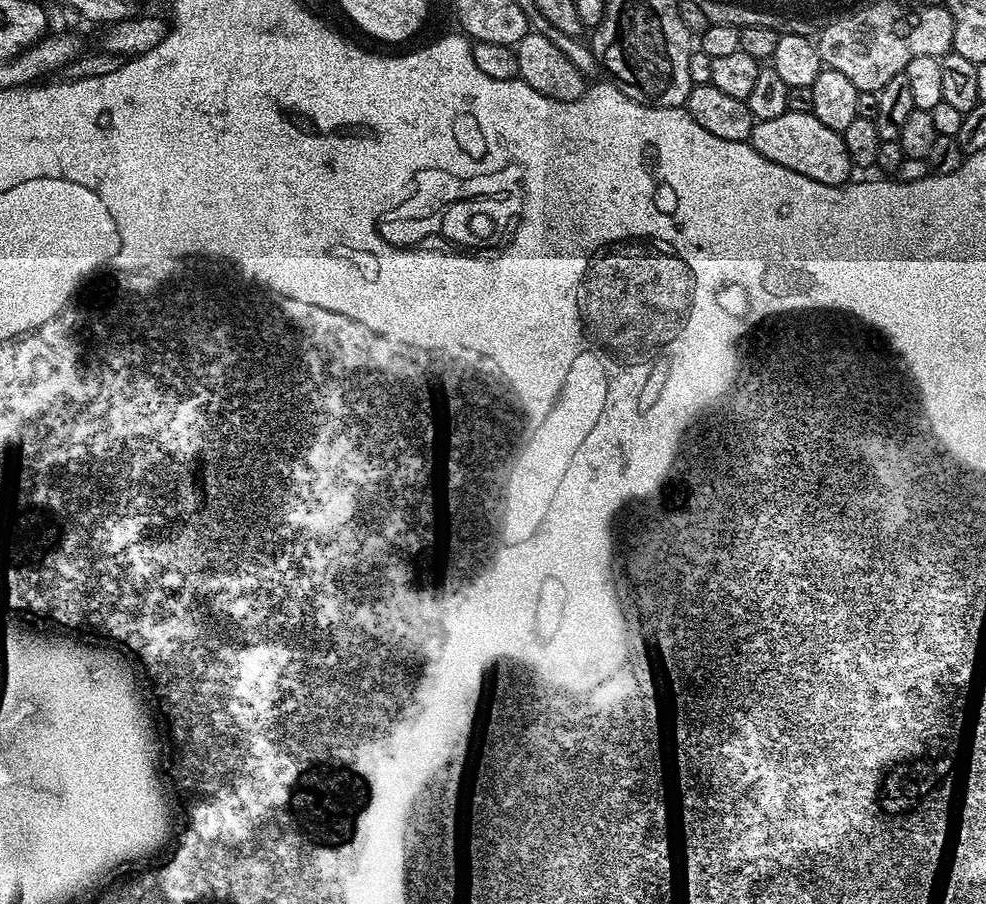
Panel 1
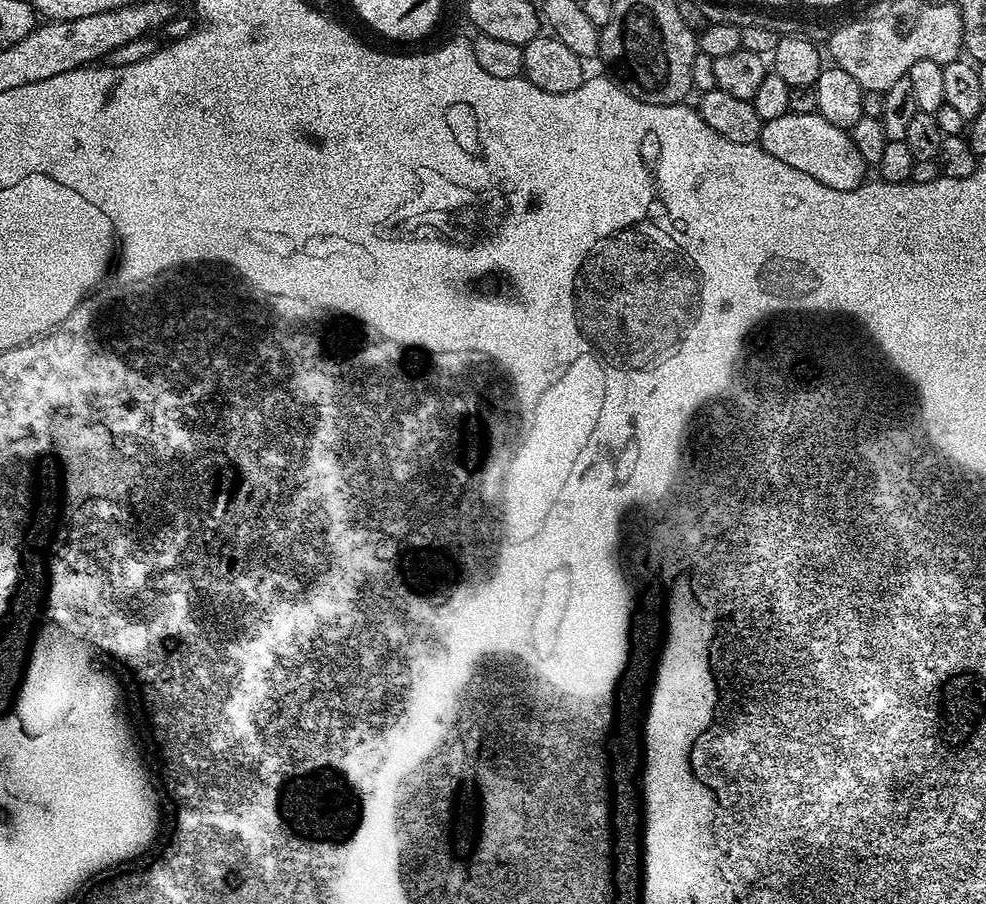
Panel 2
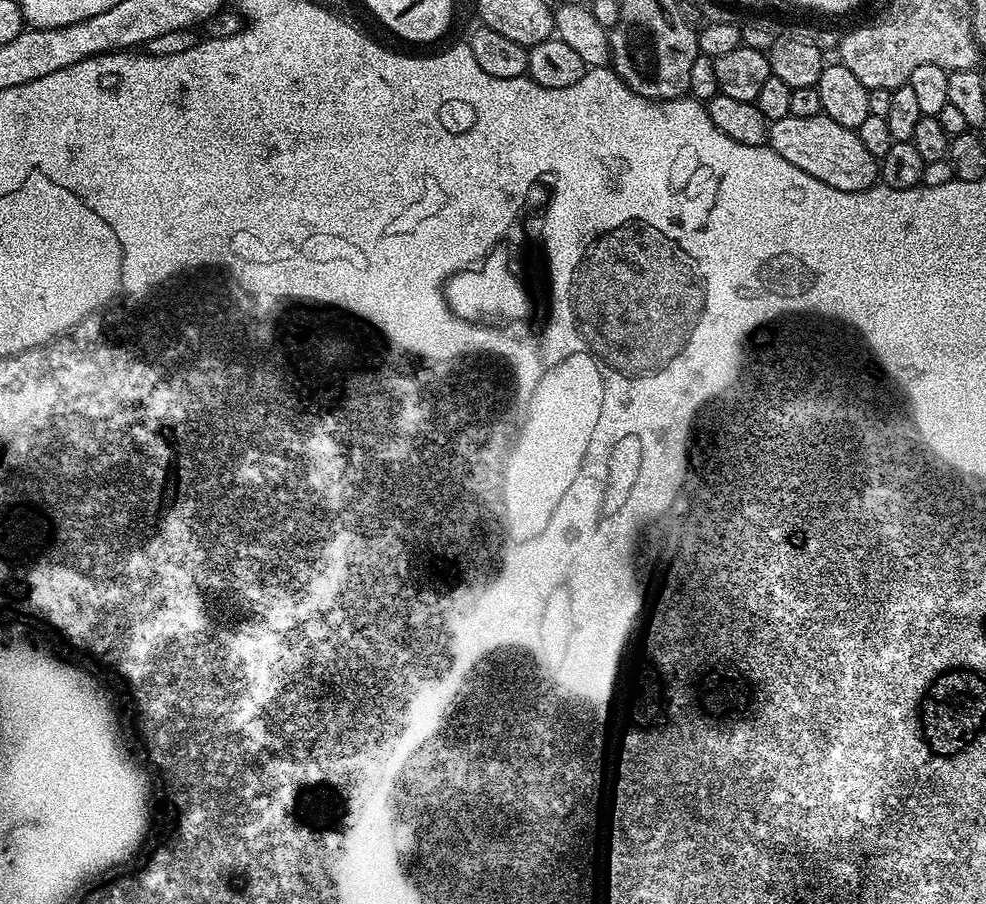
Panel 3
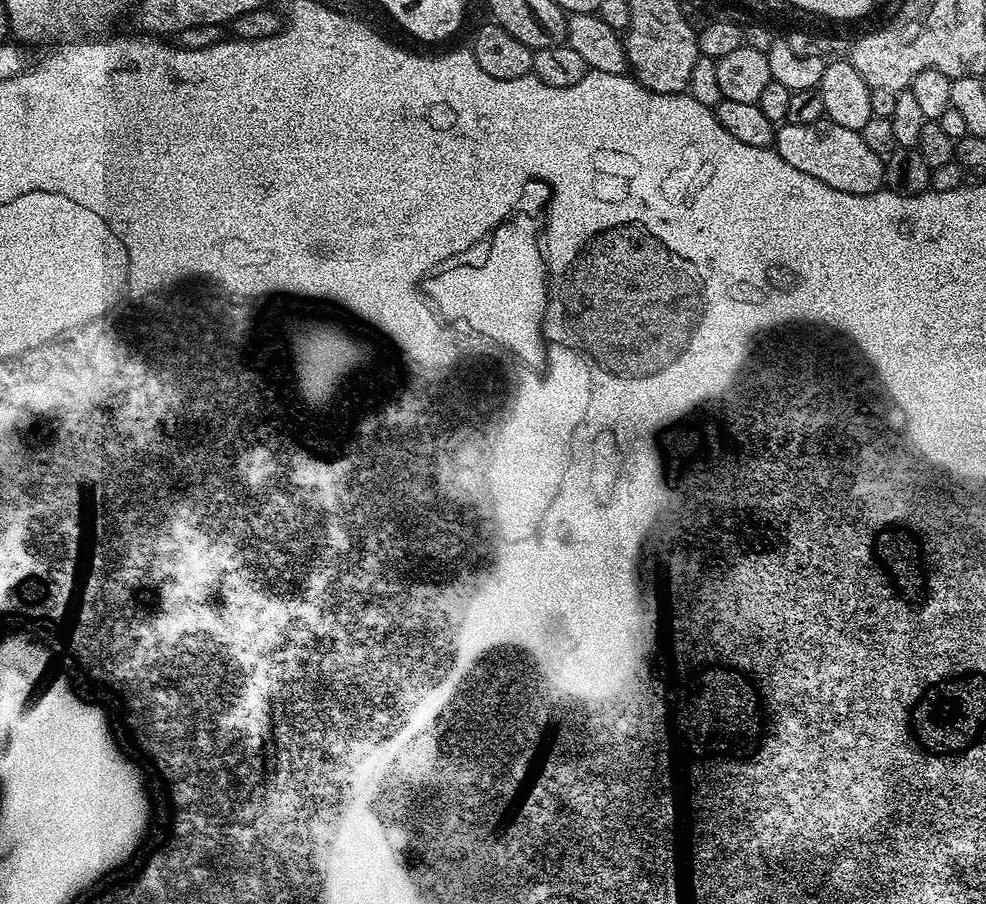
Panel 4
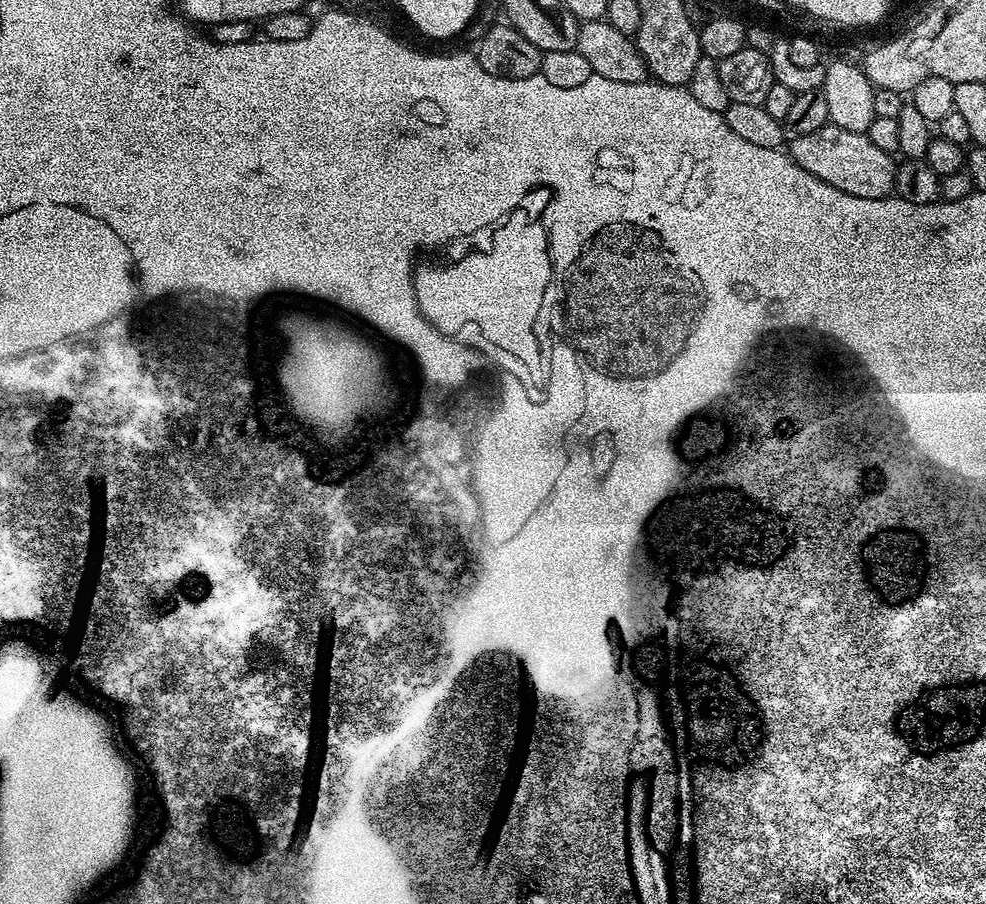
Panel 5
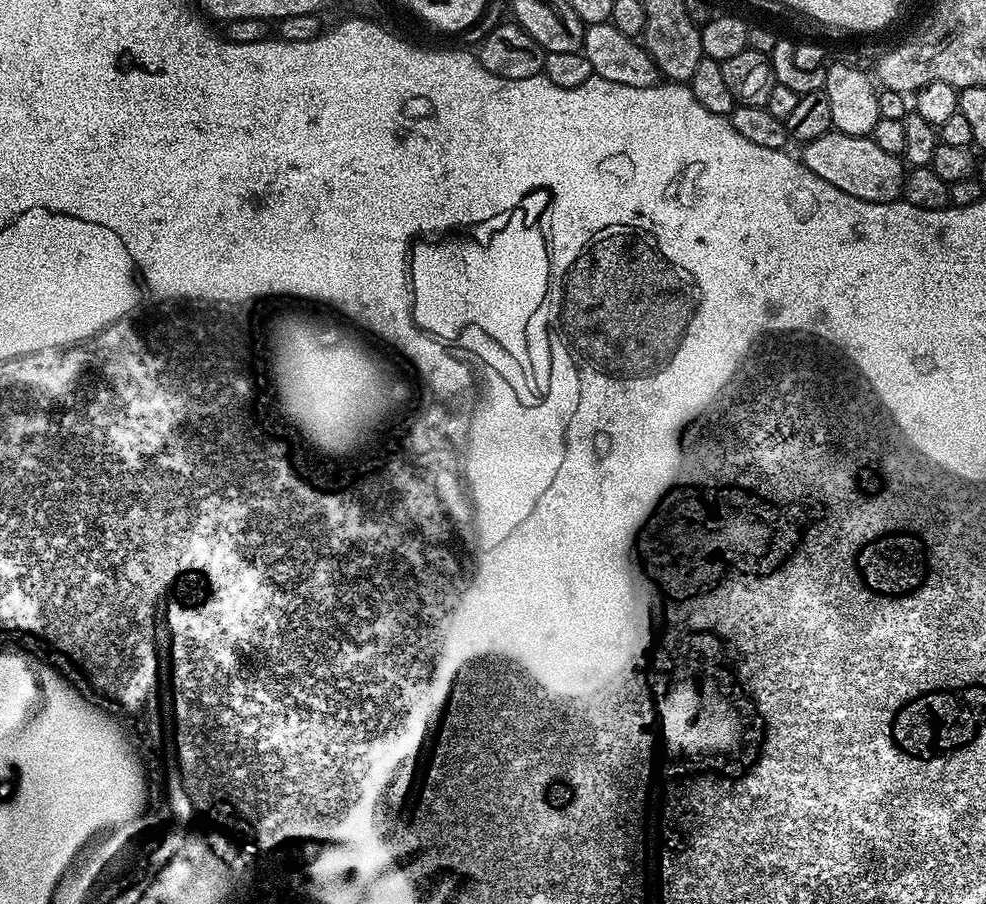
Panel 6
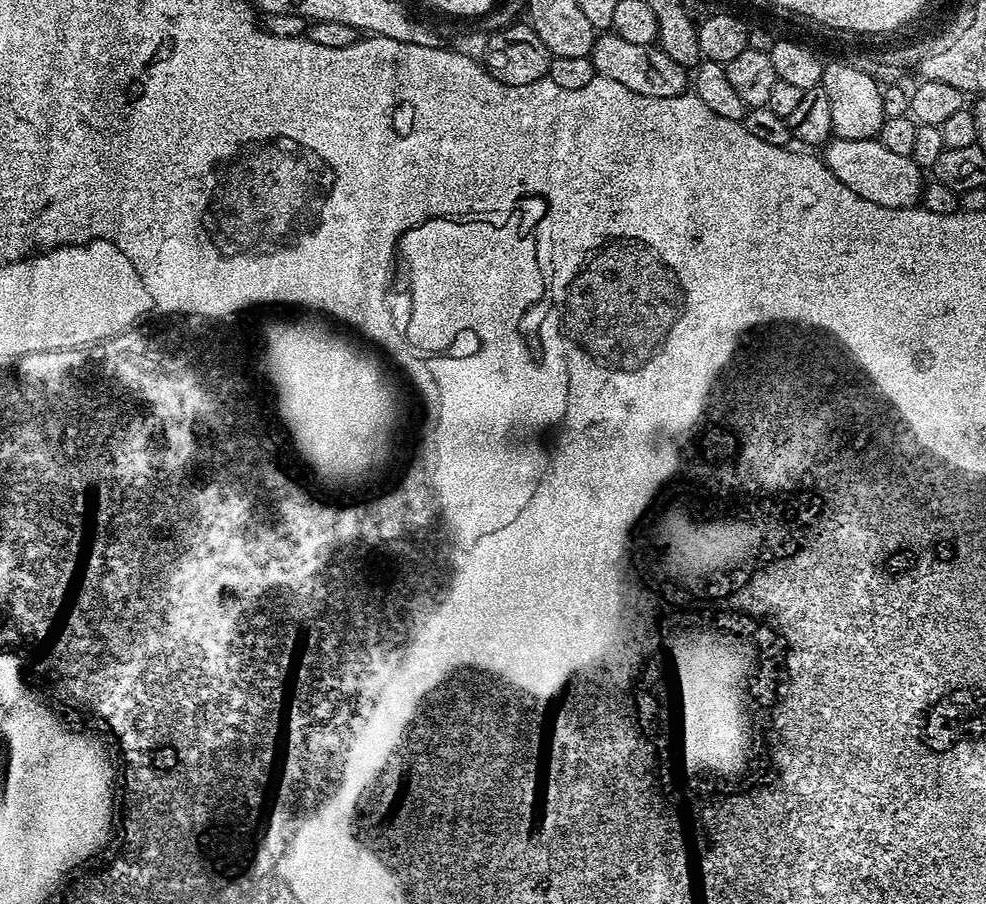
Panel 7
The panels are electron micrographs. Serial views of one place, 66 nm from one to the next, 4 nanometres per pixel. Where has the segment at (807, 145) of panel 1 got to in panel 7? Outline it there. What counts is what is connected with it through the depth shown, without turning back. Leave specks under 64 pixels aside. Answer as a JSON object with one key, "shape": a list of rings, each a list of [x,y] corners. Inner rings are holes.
{"shape":[[[836,138],[827,145],[826,150],[828,153],[823,153],[822,159],[828,165],[828,169],[834,174],[834,178],[838,178],[838,182],[850,186],[850,190],[854,190],[858,198],[866,198],[866,202],[874,202],[874,206],[886,206],[887,208],[915,208],[921,203],[926,187],[925,173],[912,161],[911,156],[894,154],[891,150],[886,150],[886,146],[882,146],[876,138],[871,140]]]}

